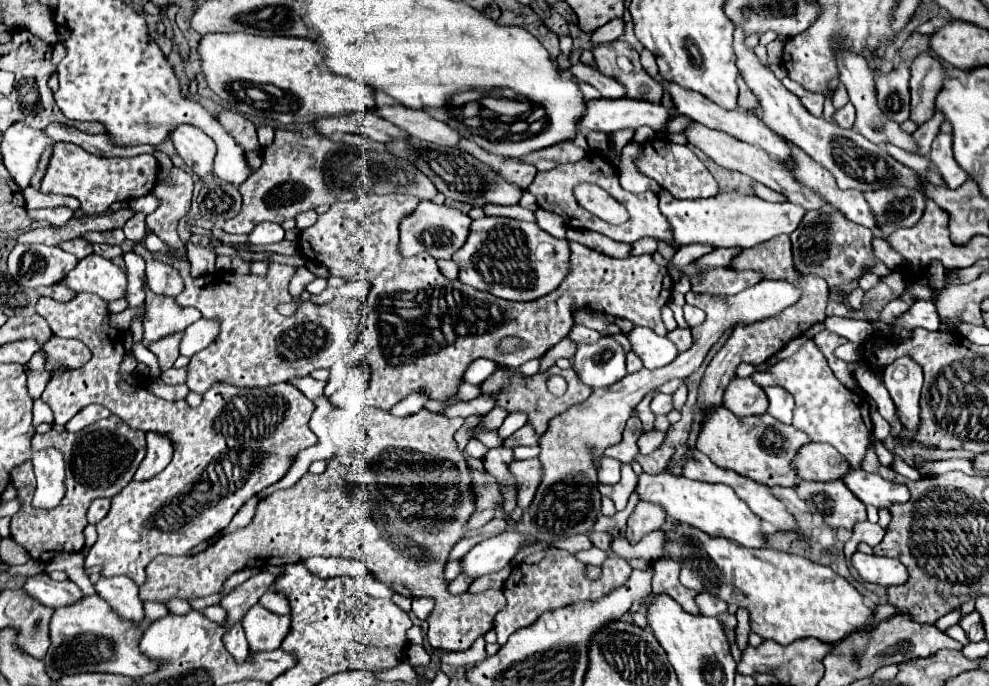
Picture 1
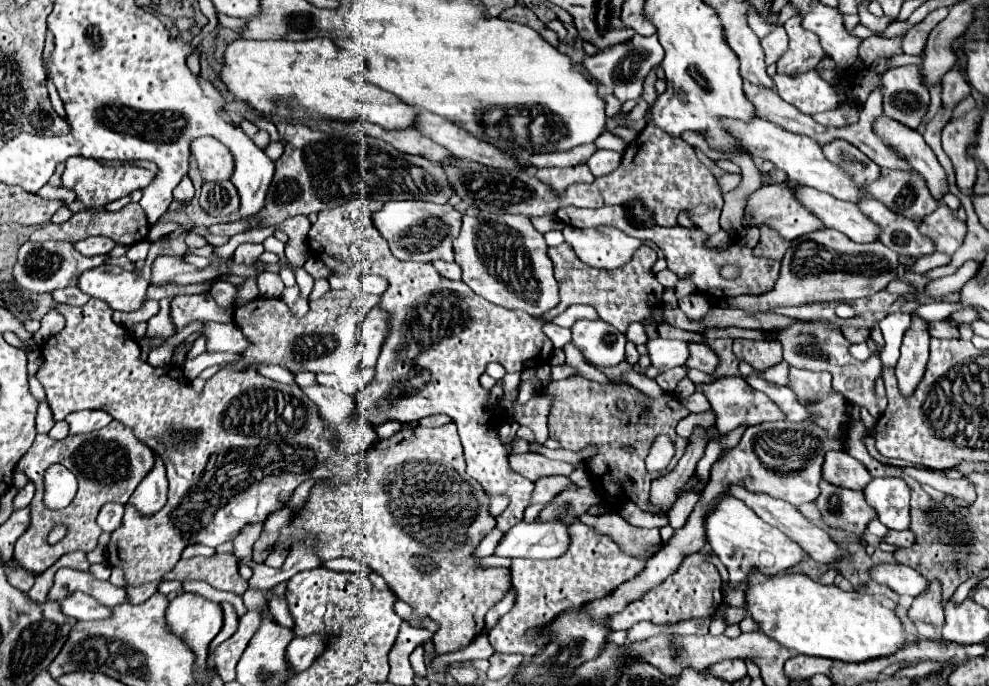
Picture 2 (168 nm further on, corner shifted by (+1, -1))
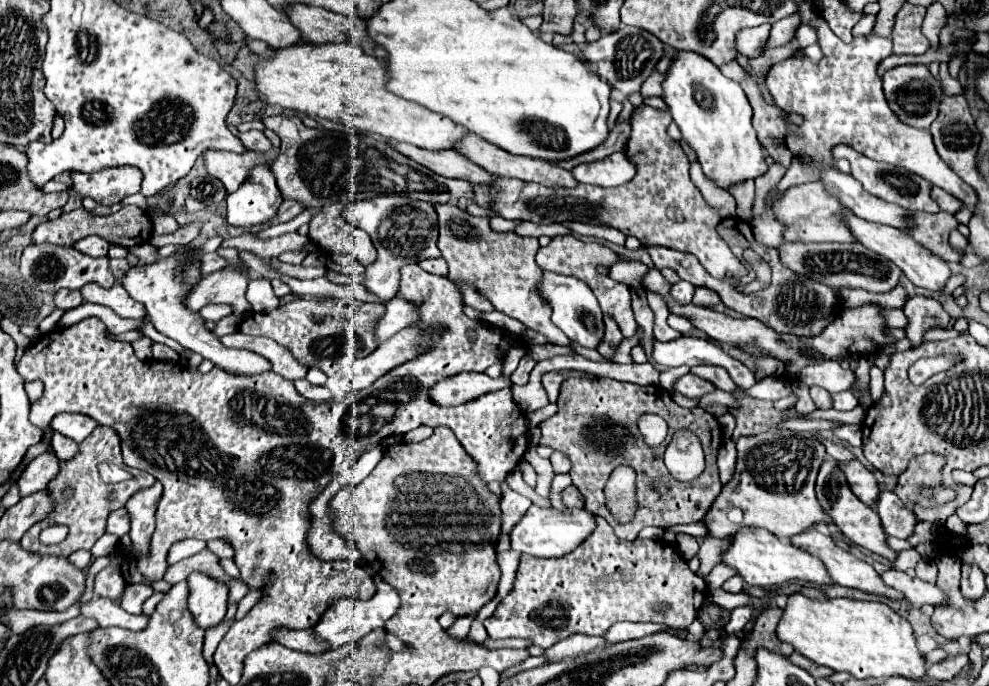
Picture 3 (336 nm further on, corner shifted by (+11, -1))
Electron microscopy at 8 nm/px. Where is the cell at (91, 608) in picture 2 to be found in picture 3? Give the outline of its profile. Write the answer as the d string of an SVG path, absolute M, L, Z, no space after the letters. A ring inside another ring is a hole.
M93 598L89 602L83 602L81 616L95 618L99 622L99 626L119 626L119 628L127 628L127 630L141 630L147 626L145 614L133 616L109 598L97 598L97 600Z

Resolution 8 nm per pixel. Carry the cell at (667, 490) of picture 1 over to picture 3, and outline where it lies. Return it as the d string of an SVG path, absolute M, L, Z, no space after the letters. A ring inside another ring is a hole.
M745 526L729 538L729 546L721 554L721 562L725 566L735 568L737 574L743 576L743 580L749 586L769 588L769 586L787 584L791 580L813 582L819 586L831 584L831 578L825 572L825 566L817 558L809 556L801 548L795 548L795 546L779 540L775 534L769 534L769 530L761 530L761 528L753 528L753 526Z

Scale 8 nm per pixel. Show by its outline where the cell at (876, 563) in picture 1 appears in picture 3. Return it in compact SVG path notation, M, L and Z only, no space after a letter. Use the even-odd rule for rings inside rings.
M887 570L881 574L881 580L895 588L897 592L901 592L905 596L905 600L917 608L929 604L929 606L935 606L935 604L941 604L945 600L943 592L935 586L935 584L929 584L929 582L923 582L919 580L917 576L909 574L909 572L899 572L899 570Z

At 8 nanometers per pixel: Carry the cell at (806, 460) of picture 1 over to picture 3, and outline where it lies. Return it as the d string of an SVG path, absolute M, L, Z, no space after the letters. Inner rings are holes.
M849 460L849 462L837 462L839 470L845 474L849 488L853 488L853 494L865 502L867 506L873 506L879 494L877 480L871 470L867 470L859 460Z

